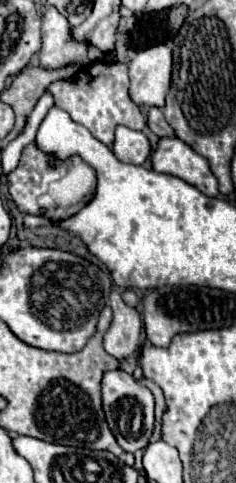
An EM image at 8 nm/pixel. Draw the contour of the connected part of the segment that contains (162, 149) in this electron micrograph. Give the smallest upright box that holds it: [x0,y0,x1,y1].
[152,138,218,196]

